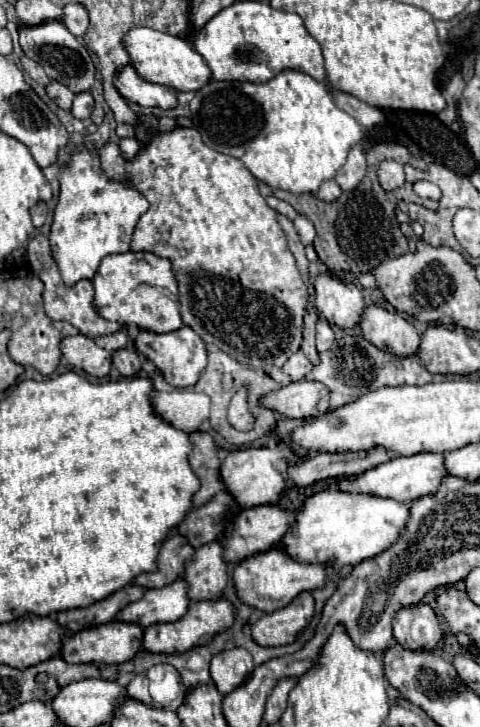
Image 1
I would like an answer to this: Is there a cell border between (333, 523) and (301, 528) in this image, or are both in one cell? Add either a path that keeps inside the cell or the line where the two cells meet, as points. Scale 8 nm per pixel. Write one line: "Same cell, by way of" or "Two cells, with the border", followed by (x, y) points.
Same cell, by way of (317, 527)

